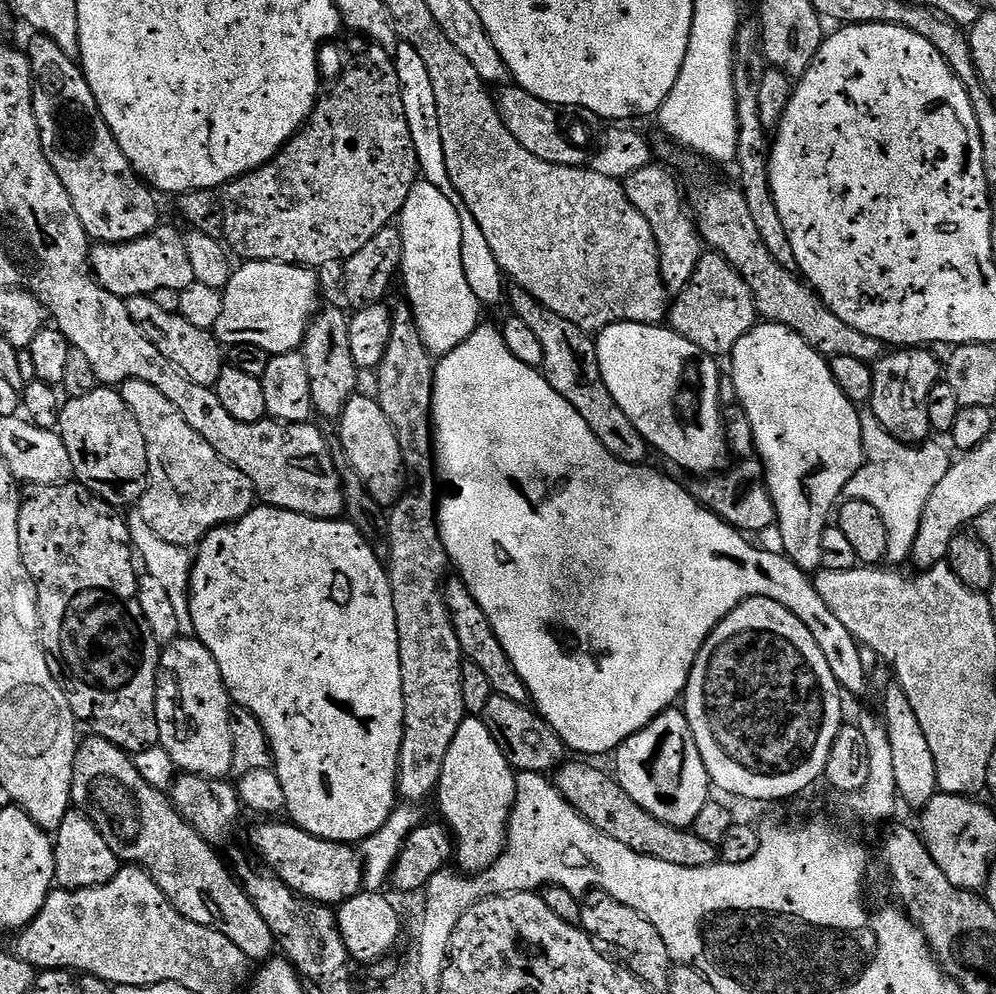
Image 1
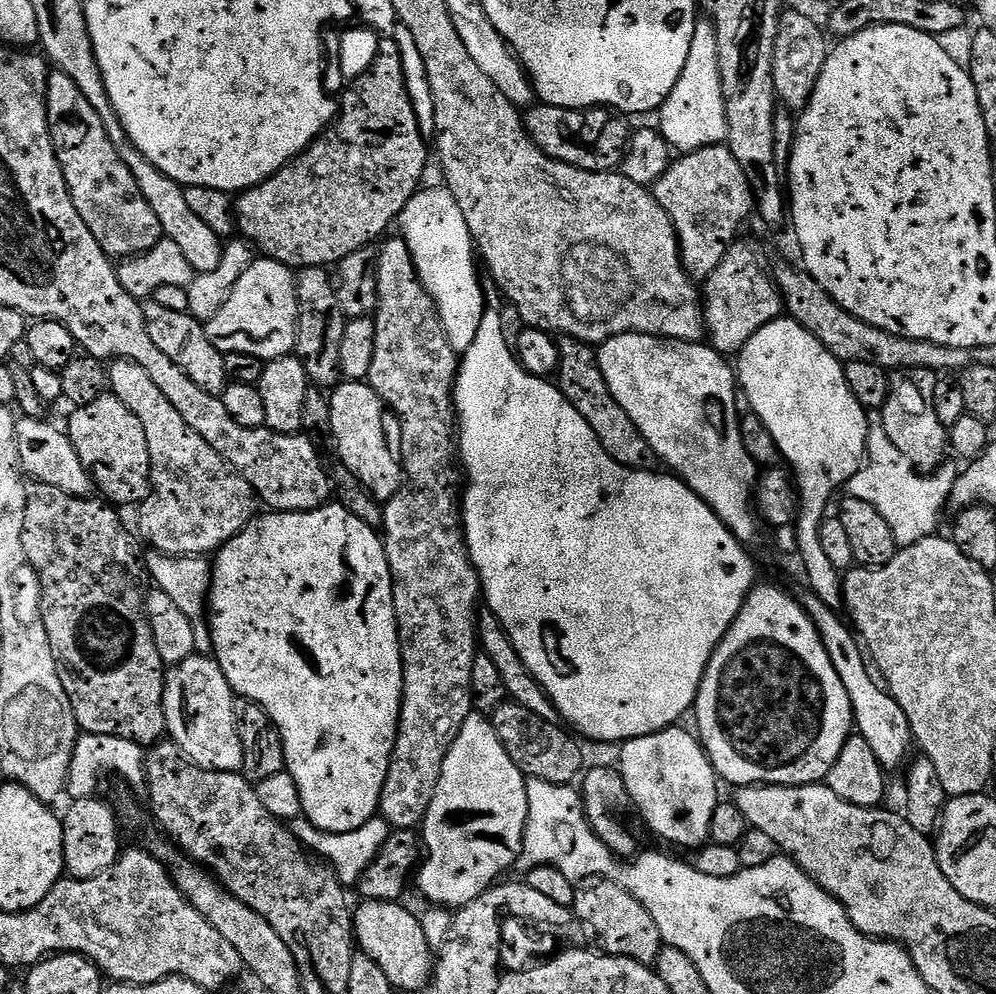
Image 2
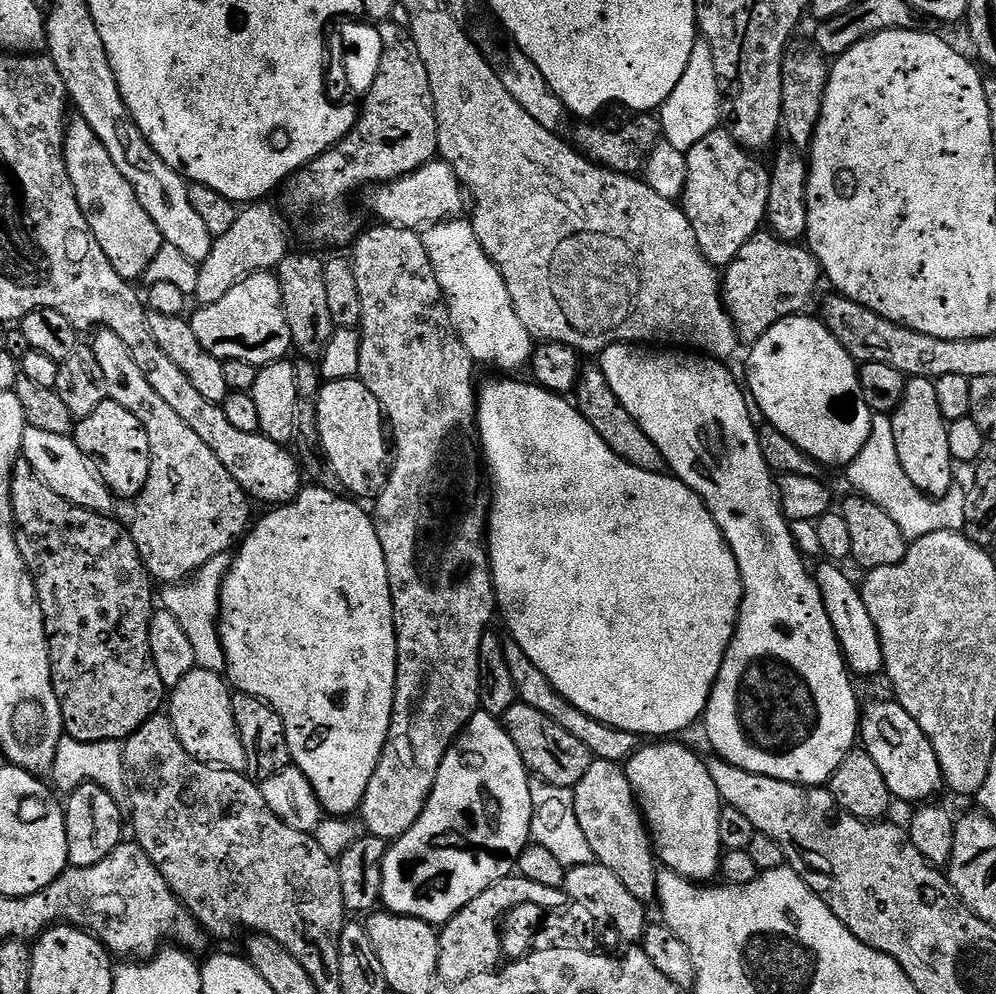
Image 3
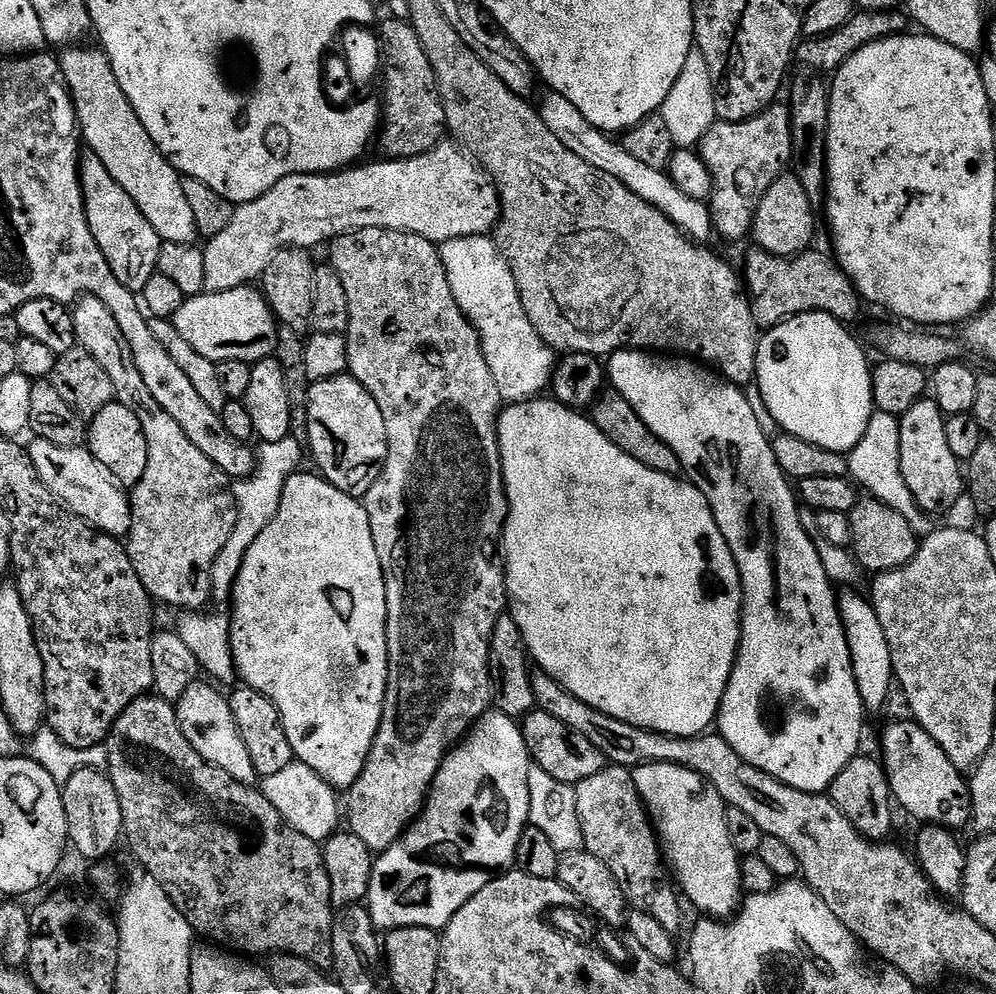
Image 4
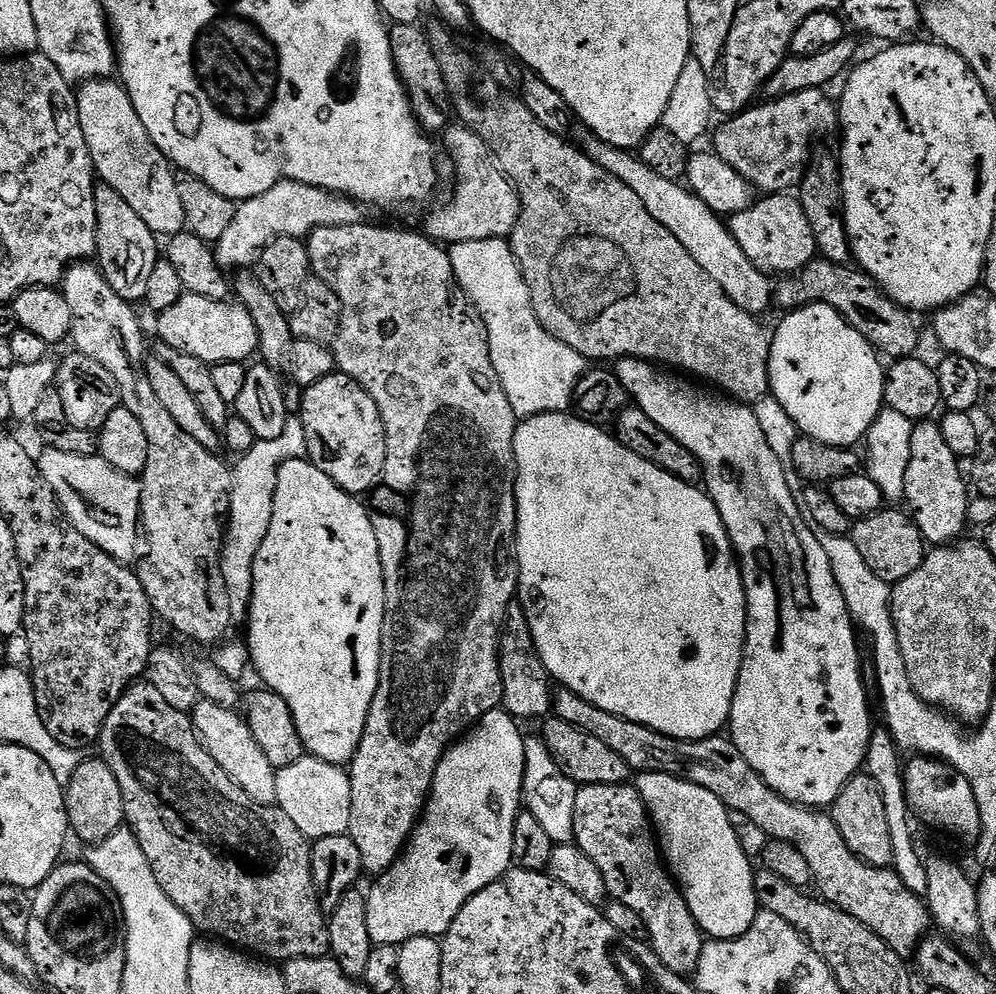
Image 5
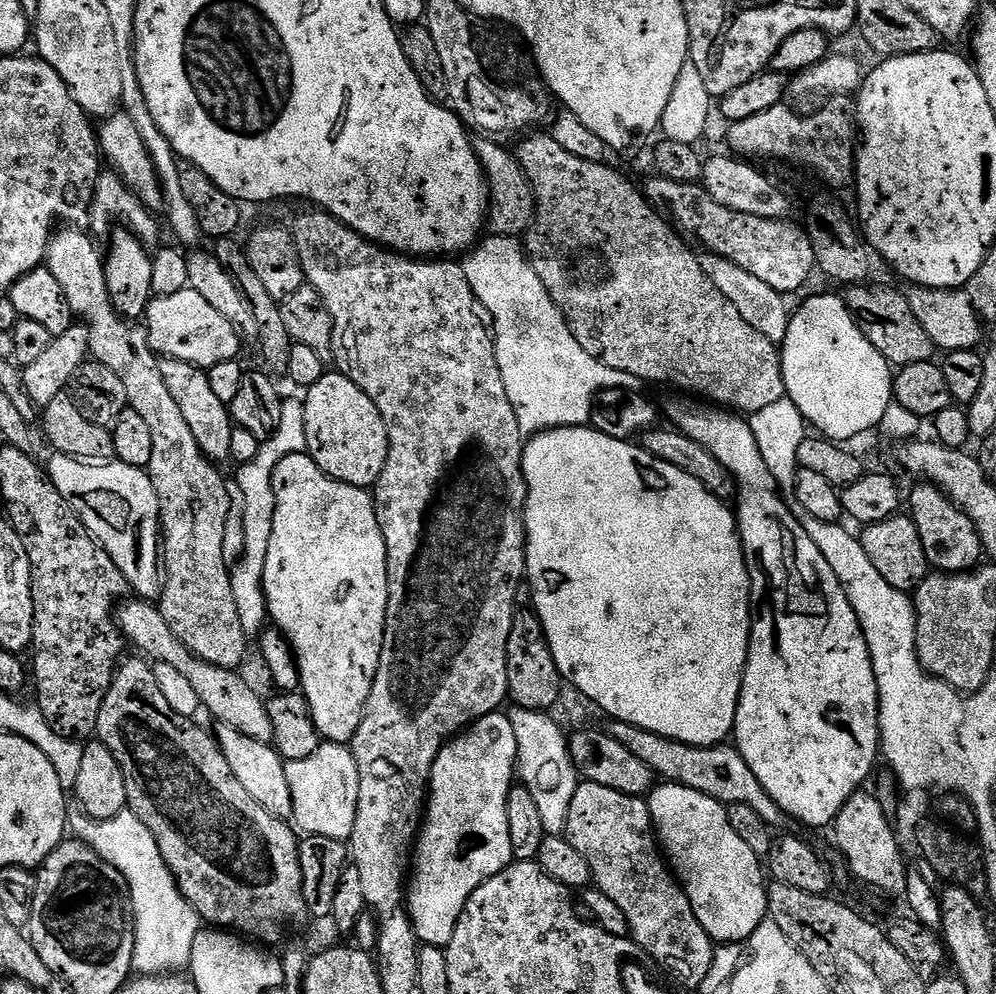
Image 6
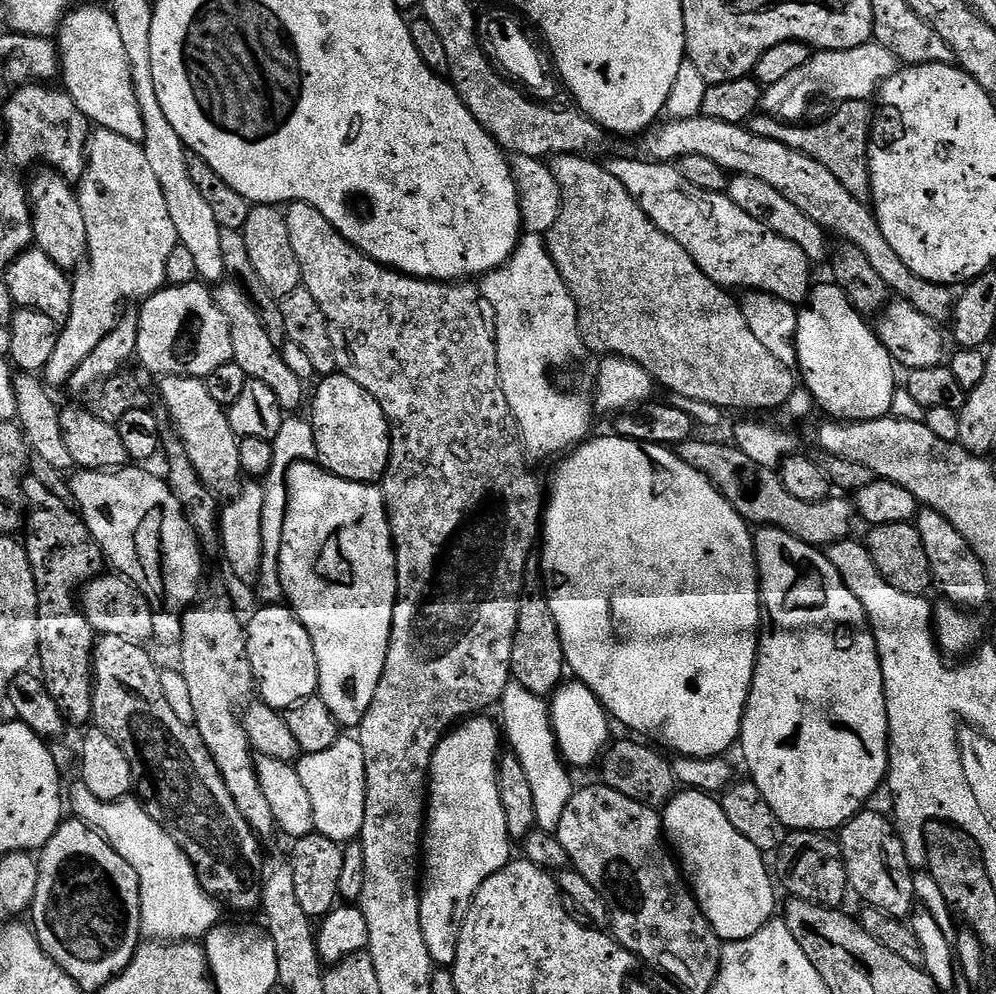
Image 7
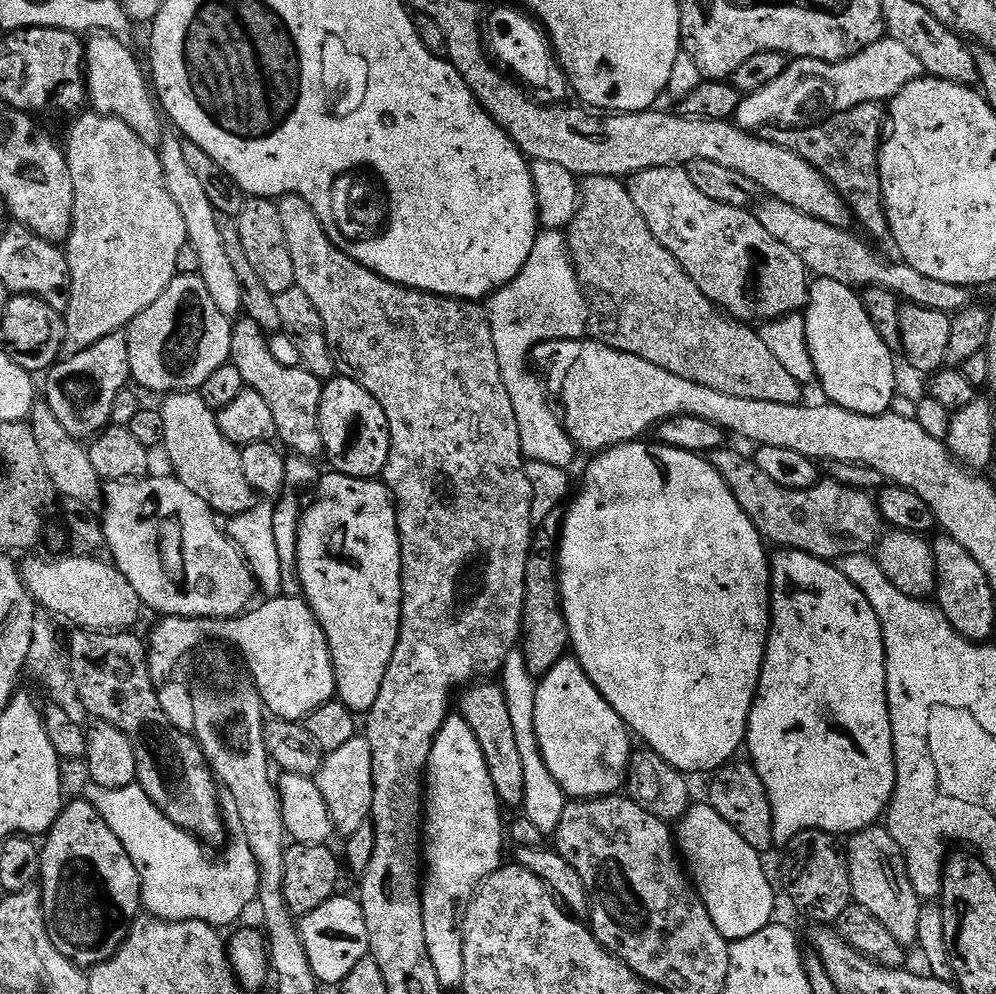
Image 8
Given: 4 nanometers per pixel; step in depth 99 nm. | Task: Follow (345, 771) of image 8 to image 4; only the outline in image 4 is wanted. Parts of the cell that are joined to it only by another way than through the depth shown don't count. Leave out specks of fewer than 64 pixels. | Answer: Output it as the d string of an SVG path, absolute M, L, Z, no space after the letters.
M293 762L279 774L263 777L262 791L264 797L282 814L282 818L298 834L306 834L306 838L323 842L335 836L342 824L342 800L337 789L331 788L310 766Z

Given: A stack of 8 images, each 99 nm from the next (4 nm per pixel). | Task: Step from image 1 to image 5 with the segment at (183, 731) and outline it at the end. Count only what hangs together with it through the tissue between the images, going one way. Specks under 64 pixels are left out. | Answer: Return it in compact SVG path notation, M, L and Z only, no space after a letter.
M203 698L196 703L190 715L192 727L196 729L196 734L200 737L204 749L210 754L210 758L214 758L214 762L218 762L218 766L222 766L222 770L226 770L232 781L242 790L246 790L246 794L250 794L254 802L275 805L277 769L270 766L266 754L262 754L258 742L254 742L250 726L243 715L239 711L223 708Z

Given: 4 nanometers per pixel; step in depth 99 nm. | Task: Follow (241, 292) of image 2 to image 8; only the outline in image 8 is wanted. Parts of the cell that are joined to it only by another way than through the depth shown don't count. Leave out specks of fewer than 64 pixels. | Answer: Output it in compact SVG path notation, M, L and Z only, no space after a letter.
M177 274L166 290L126 329L132 380L152 392L198 390L218 366L229 363L232 324L214 304L200 275Z

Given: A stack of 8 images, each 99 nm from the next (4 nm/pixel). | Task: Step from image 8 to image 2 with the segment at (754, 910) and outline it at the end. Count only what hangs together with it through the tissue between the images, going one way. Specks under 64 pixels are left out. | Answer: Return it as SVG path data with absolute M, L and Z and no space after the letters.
M684 726L664 728L661 732L623 741L620 748L620 777L626 782L628 799L640 811L642 819L656 836L668 844L695 850L710 837L710 818L718 803L718 777L704 746Z

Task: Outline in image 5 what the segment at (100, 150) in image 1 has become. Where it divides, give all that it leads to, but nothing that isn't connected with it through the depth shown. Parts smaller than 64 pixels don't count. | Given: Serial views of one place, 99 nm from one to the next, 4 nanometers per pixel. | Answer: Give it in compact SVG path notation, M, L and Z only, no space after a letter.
M101 183L96 189L96 255L98 267L104 273L110 290L118 298L129 302L144 300L150 274L158 261L156 255L158 237L138 218L138 213L128 205L126 198L118 194L109 184Z

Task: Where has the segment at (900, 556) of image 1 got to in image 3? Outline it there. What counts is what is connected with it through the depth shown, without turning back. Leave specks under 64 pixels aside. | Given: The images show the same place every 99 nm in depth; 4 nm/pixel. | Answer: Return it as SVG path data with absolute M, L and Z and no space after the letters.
M875 413L871 422L870 436L867 438L862 450L859 451L858 458L852 460L852 463L847 465L847 472L848 480L851 486L854 487L851 489L854 489L859 495L867 497L868 500L886 511L886 514L889 514L890 518L898 524L898 528L902 530L903 536L911 542L921 540L926 535L932 533L963 531L966 518L966 498L976 476L977 463L961 464L960 468L953 471L954 483L950 491L942 497L928 497L910 482L910 478L906 476L906 472L902 468L898 457L898 450L895 449L891 417L887 413Z

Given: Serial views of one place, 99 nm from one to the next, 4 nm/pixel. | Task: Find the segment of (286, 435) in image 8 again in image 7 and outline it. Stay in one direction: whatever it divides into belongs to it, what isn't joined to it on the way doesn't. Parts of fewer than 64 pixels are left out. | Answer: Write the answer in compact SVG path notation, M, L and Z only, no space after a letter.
M235 282L217 283L214 288L214 295L216 297L216 305L222 310L226 322L230 326L230 346L232 347L231 363L242 366L242 370L246 370L248 379L266 382L266 386L270 386L270 390L274 390L274 398L278 398L280 407L284 409L285 413L295 413L297 410L300 410L300 407L302 407L303 404L305 407L305 381L300 380L298 374L293 374L290 371L290 366L286 366L286 362L284 361L283 351L281 351L277 344L270 342L270 334L266 334L264 319L261 318L260 311L257 310L250 297L246 295Z

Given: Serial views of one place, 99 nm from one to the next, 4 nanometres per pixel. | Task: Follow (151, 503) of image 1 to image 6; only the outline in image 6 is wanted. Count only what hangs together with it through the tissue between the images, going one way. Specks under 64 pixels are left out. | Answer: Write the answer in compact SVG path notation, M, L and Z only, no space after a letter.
M64 226L61 229L56 237L53 235L47 241L46 266L50 274L58 278L58 286L62 286L62 294L66 294L66 302L70 302L73 317L80 319L81 316L84 319L81 321L83 327L88 330L88 351L91 359L97 360L99 364L104 364L110 370L114 370L114 374L118 374L122 386L126 389L128 407L145 420L146 427L150 430L150 443L154 445L150 450L150 462L146 471L154 482L154 490L158 494L160 503L163 584L158 597L158 607L162 618L166 618L166 626L170 626L170 630L174 630L176 637L198 658L214 666L239 669L241 667L239 664L243 662L244 655L250 648L250 641L242 630L242 618L238 618L238 606L234 606L232 589L234 576L228 563L223 560L222 554L226 516L231 504L227 494L226 476L223 476L216 469L219 467L205 456L198 442L194 442L194 434L190 434L190 426L186 426L186 418L182 418L182 410L178 410L178 402L174 402L170 389L166 387L166 378L162 378L160 360L148 341L147 327L125 320L114 310L104 277L105 257L101 249L99 252L92 245L93 237L76 226Z

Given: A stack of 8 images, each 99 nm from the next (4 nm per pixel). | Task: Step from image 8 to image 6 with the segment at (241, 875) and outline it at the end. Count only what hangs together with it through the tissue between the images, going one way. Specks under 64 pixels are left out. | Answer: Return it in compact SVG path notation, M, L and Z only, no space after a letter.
M79 804L68 806L67 831L86 846L90 846L122 878L126 878L126 893L134 910L134 958L132 967L141 977L151 978L165 974L176 974L187 969L191 962L194 938L202 929L200 915L192 909L190 902L180 893L172 871L158 850L154 834L130 811L119 812L114 818L95 820L85 814Z

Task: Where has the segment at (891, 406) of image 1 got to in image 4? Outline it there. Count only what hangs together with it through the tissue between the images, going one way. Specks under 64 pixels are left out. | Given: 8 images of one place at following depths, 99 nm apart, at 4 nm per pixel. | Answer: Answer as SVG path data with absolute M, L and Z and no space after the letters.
M919 400L904 416L899 417L901 430L901 470L914 502L927 514L948 513L966 492L962 462L954 458L946 439L946 417L936 401Z

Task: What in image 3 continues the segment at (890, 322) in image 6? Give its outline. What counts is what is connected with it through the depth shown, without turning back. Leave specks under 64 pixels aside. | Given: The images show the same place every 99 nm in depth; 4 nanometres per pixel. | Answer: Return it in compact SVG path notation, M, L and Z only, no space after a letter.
M761 230L738 250L738 258L723 269L722 299L724 310L736 323L741 341L751 346L778 322L787 316L807 313L822 285L820 263L813 258L807 247L796 242L781 240L768 230Z

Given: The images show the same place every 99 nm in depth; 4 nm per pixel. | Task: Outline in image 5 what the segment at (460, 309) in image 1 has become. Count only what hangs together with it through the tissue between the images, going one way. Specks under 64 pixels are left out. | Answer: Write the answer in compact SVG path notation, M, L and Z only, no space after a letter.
M507 239L462 242L448 248L448 257L454 266L456 281L484 320L490 362L494 362L502 390L506 390L506 398L510 398L517 418L568 412L573 407L572 392L584 377L586 361L578 350L570 350L570 346L558 342L538 322L511 243Z

